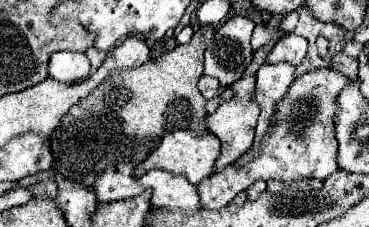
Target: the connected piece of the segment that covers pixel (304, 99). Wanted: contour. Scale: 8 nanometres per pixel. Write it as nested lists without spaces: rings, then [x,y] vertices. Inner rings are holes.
[[[321,67],[321,69],[313,69],[309,73],[303,73],[299,77],[295,77],[295,81],[291,83],[291,89],[287,89],[289,93],[277,103],[275,115],[271,117],[271,127],[267,129],[267,147],[265,147],[265,169],[267,175],[273,177],[268,184],[268,190],[275,195],[279,193],[291,193],[291,191],[302,191],[299,189],[300,180],[305,177],[315,177],[321,179],[324,183],[325,179],[335,173],[339,169],[337,165],[337,143],[335,143],[335,111],[337,111],[337,95],[339,91],[345,87],[349,79],[345,75],[341,75],[339,71],[331,69],[331,67]]]

